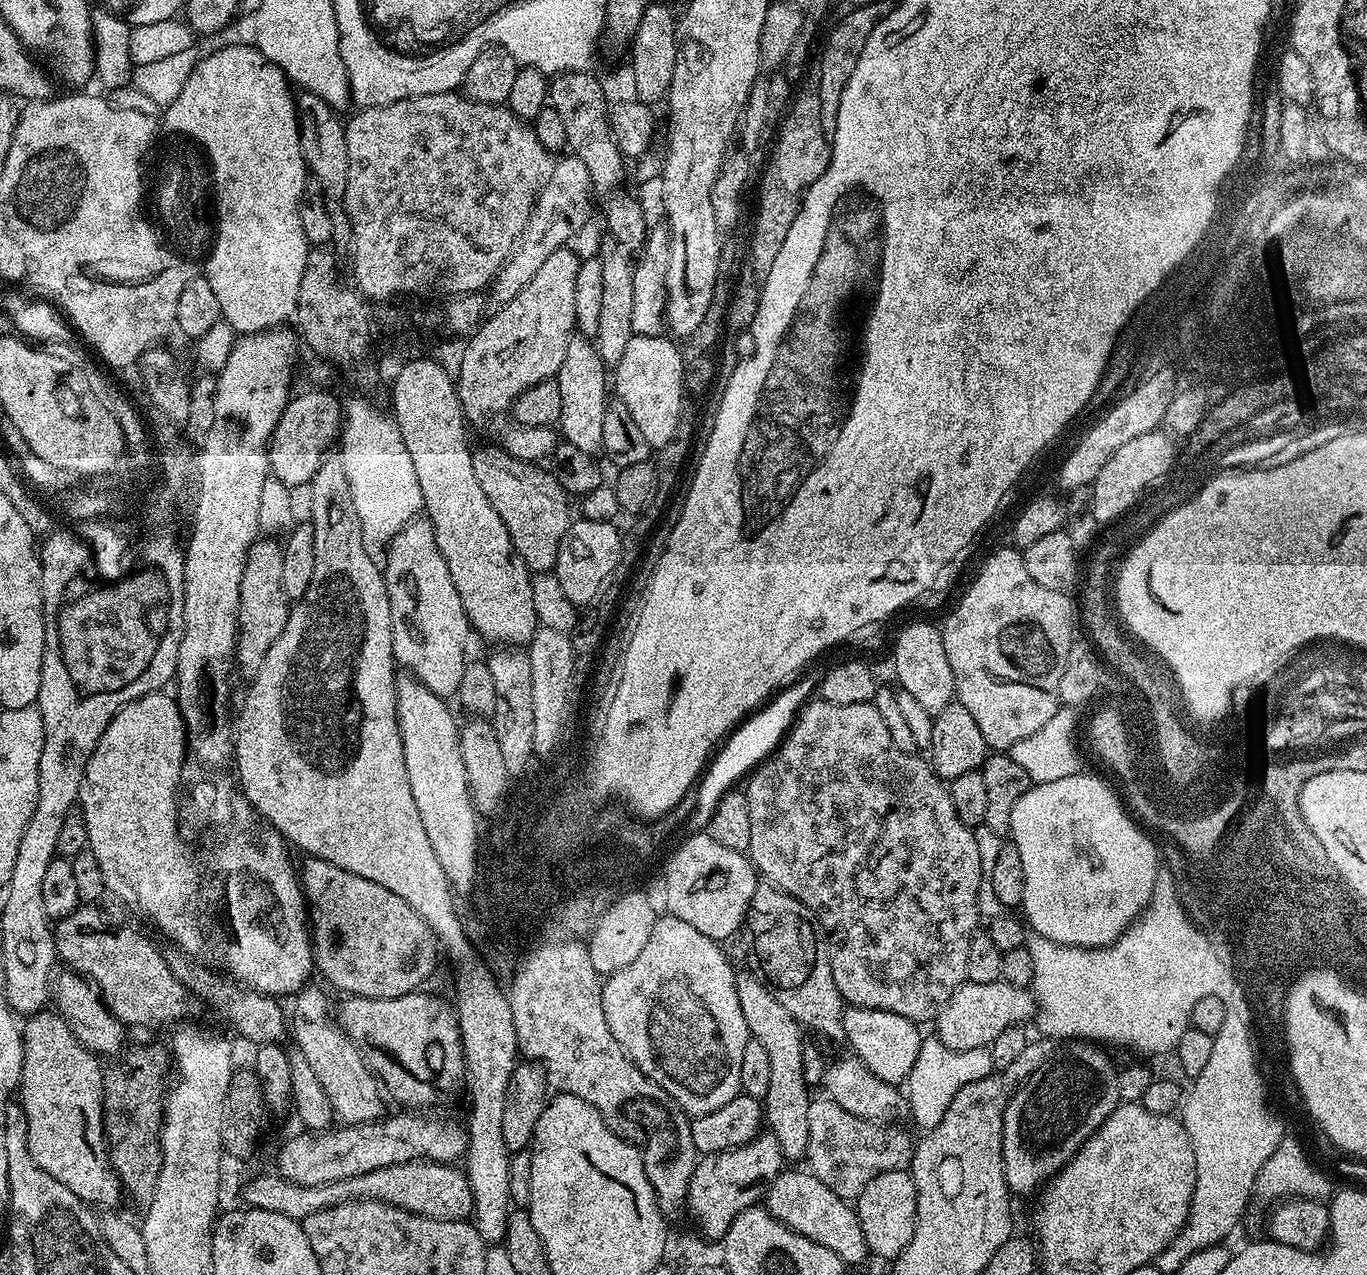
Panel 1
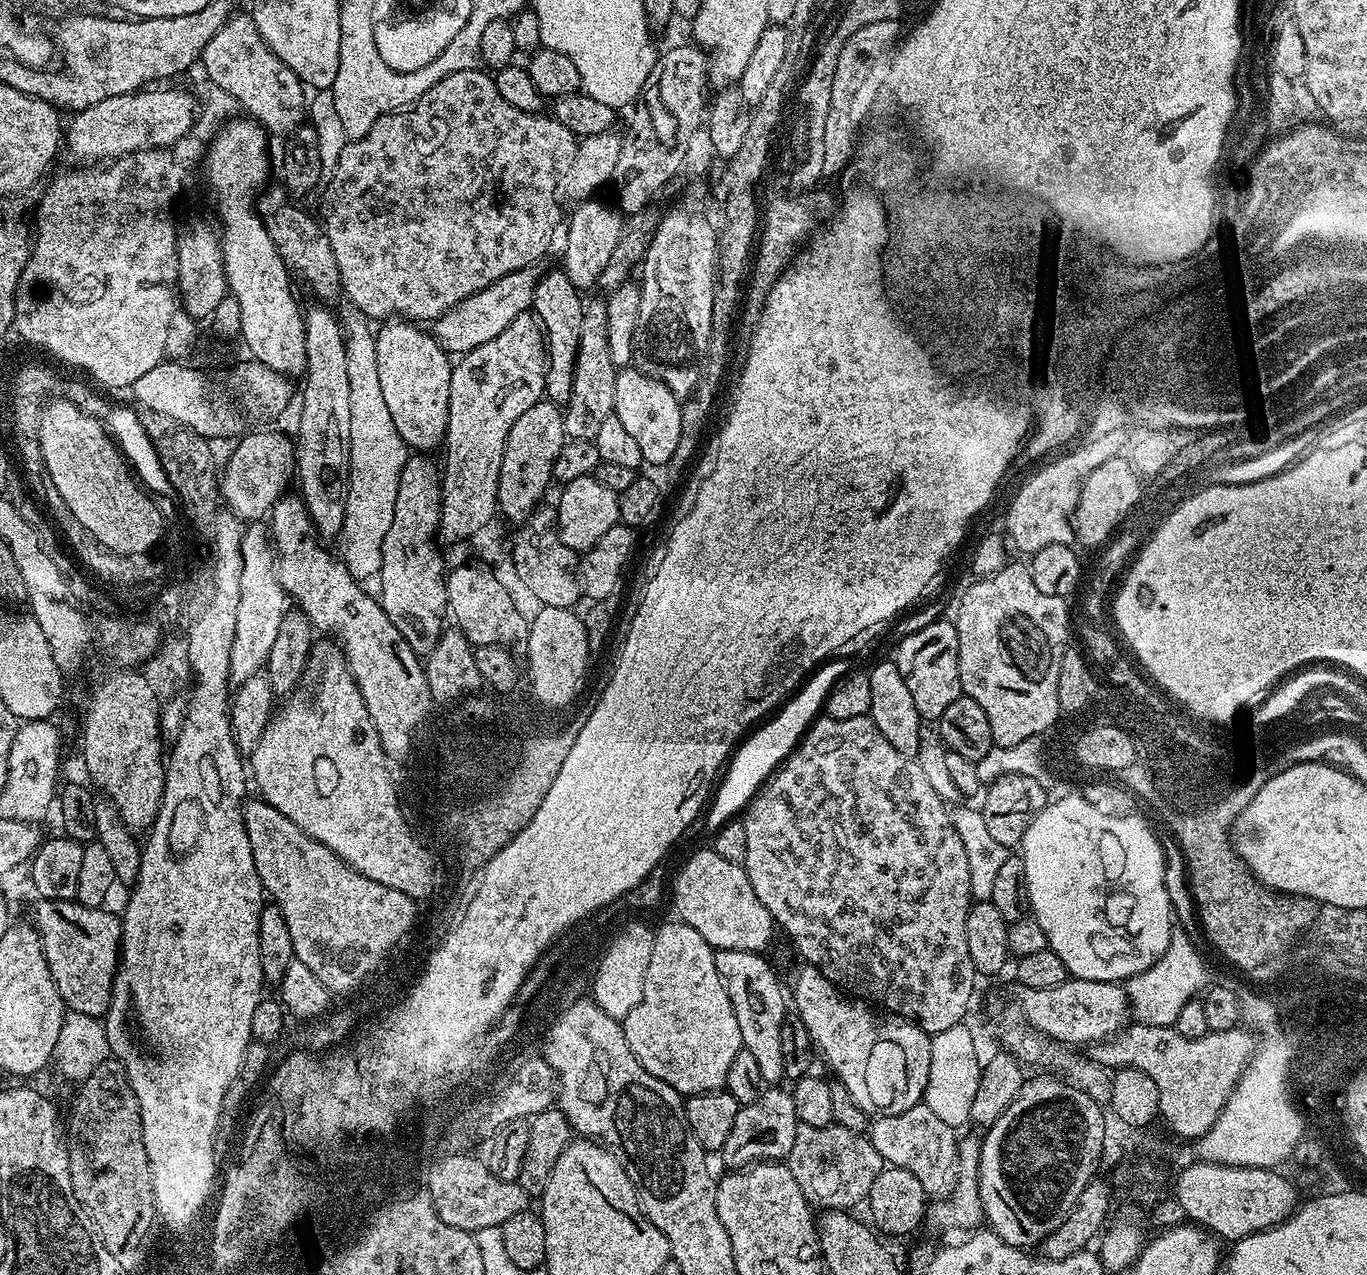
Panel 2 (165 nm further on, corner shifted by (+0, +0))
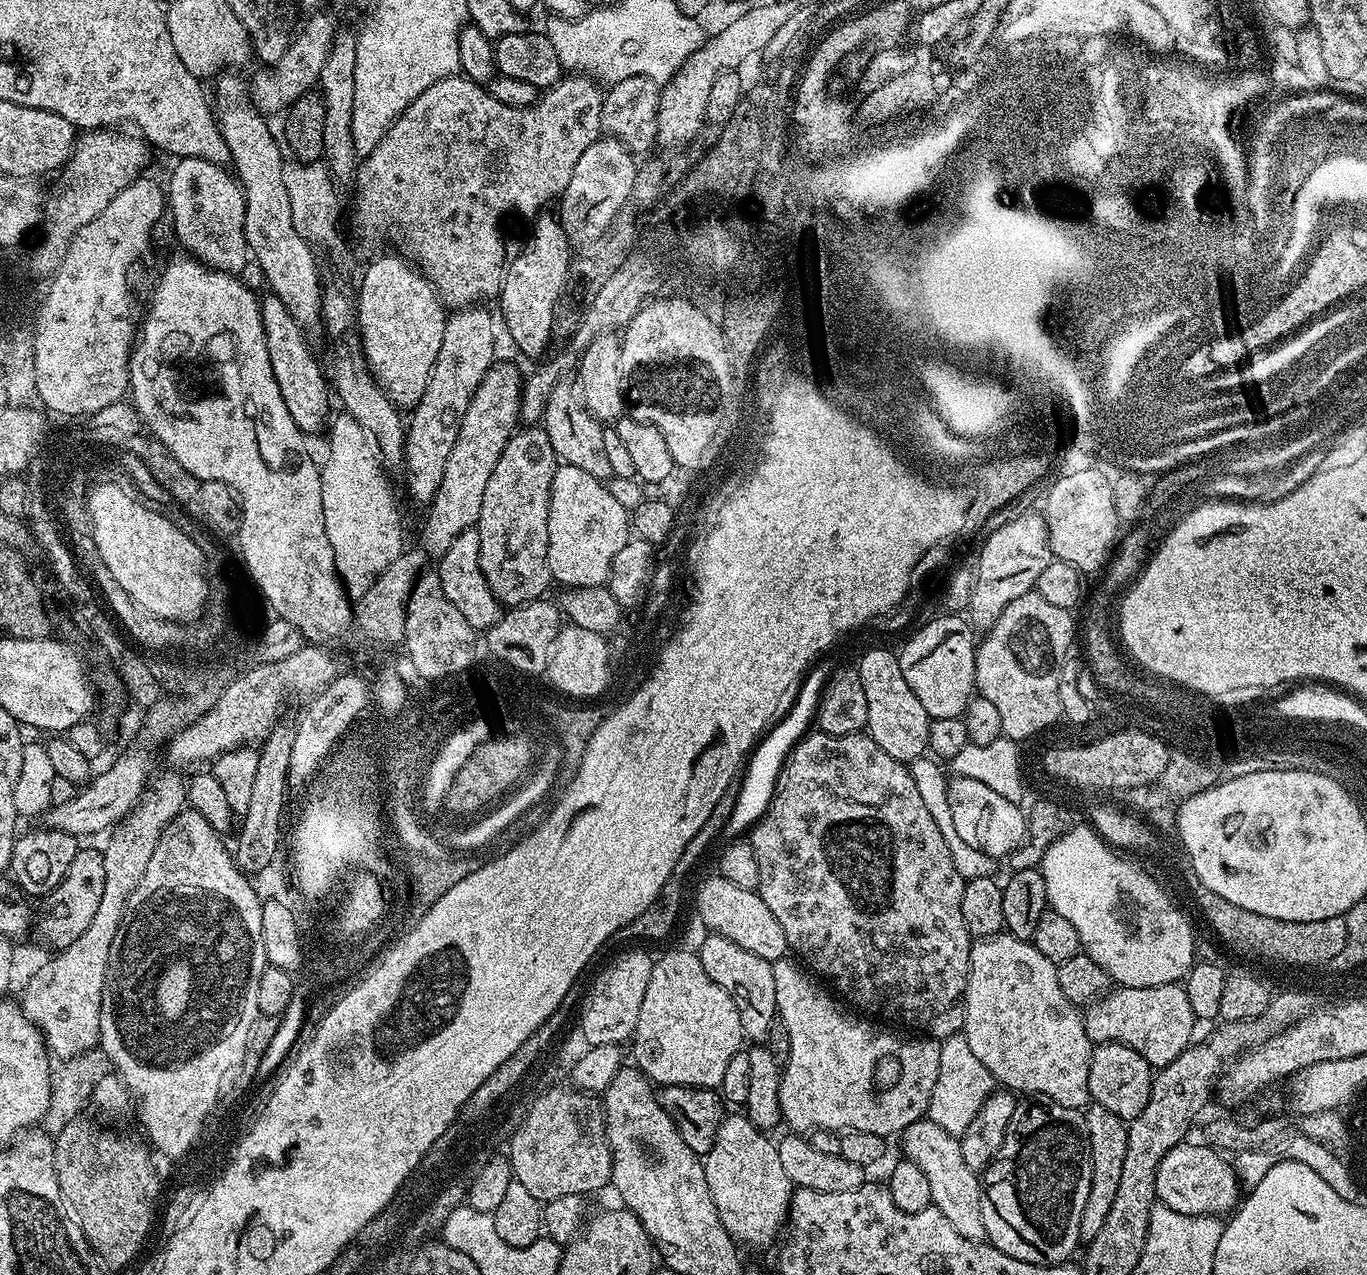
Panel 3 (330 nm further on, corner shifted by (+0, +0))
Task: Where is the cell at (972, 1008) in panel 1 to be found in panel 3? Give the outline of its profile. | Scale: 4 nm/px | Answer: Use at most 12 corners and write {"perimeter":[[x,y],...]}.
{"perimeter":[[1183,983],[1113,987],[1083,1009],[1093,1045],[1159,1070],[1193,1043]]}

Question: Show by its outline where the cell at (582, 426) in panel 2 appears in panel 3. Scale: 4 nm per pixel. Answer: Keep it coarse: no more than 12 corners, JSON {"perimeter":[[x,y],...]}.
{"perimeter":[[557,383],[542,427],[563,463],[612,476],[605,425]]}

